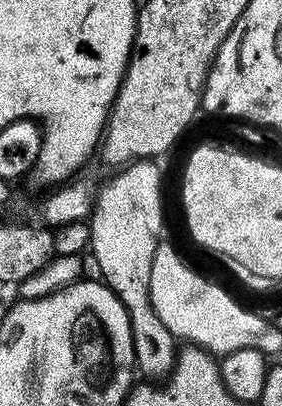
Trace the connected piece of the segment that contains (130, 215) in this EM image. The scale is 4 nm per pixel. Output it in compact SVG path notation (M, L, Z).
M136 161L116 170L112 174L115 176L100 191L98 188L93 199L93 210L89 216L90 254L95 254L95 263L99 266L100 273L103 274L100 275L102 282L107 284L107 288L123 303L127 311L130 335L135 350L135 367L138 374L140 371L143 374L140 376L147 381L154 380L156 378L154 375L161 374L162 376L170 368L173 362L173 352L177 347L175 337L169 333L169 329L165 329L161 317L157 317L149 297L149 277L153 269L155 250L159 248L161 242L160 236L158 237L159 230L163 227L163 179L159 176L159 167L155 163L158 162Z

